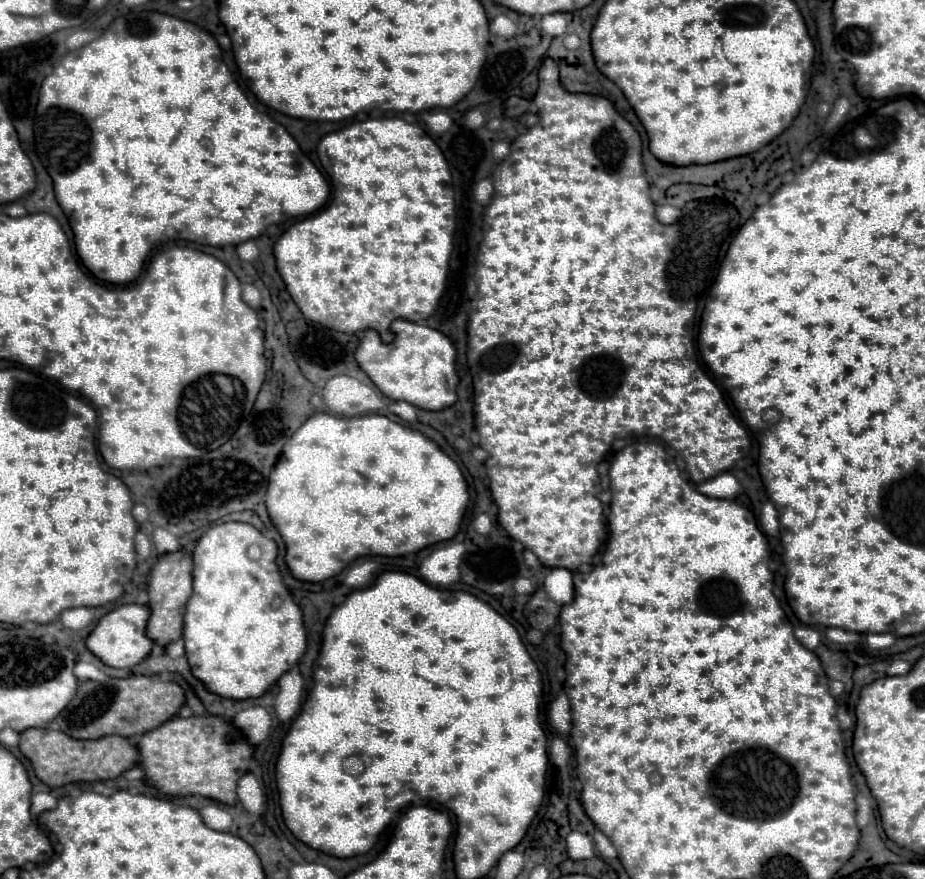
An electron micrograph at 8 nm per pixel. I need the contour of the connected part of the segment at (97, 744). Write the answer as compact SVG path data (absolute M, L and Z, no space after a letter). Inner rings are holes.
M45 728L23 730L19 740L19 750L31 762L37 778L51 788L59 788L69 782L93 782L93 780L117 778L125 770L133 768L139 760L137 748L123 736L75 740L59 730L45 730Z

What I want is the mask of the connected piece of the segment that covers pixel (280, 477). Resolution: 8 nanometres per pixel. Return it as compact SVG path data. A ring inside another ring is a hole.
M315 412L291 436L291 440L287 440L277 464L273 466L273 470L269 474L269 486L267 486L267 496L265 496L265 506L267 506L269 518L285 542L285 564L291 570L291 574L303 582L323 582L323 580L339 574L343 570L343 566L349 564L351 560L357 560L363 556L403 556L403 554L425 550L437 542L451 540L459 530L467 502L469 502L467 482L465 482L459 466L447 454L443 454L435 442L431 442L423 434L419 434L411 428L405 428L381 414L343 418L343 416L331 416L325 412Z

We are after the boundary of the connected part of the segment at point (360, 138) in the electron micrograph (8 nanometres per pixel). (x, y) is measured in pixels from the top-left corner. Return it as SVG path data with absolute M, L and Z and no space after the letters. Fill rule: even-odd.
M399 116L389 118L372 119L369 118L365 122L357 122L351 124L347 128L341 128L337 132L331 132L323 137L317 146L317 156L321 160L321 166L325 168L325 172L331 178L331 184L335 188L335 202L331 206L327 206L325 210L321 210L321 214L313 214L299 220L275 242L273 254L275 254L275 262L277 262L277 270L287 286L287 292L291 294L293 302L299 306L299 310L303 312L303 316L307 320L313 320L325 328L337 330L337 332L361 332L367 328L373 328L379 332L381 340L385 344L389 344L393 340L393 334L389 332L389 326L393 320L401 318L401 320L411 320L411 322L423 322L425 318L429 318L433 314L433 310L439 304L439 298L443 294L445 288L445 278L449 271L449 254L453 248L453 230L455 230L455 202L453 202L453 188L451 188L451 174L449 174L449 166L439 150L439 146L427 136L427 132L417 126L417 124L409 124Z

